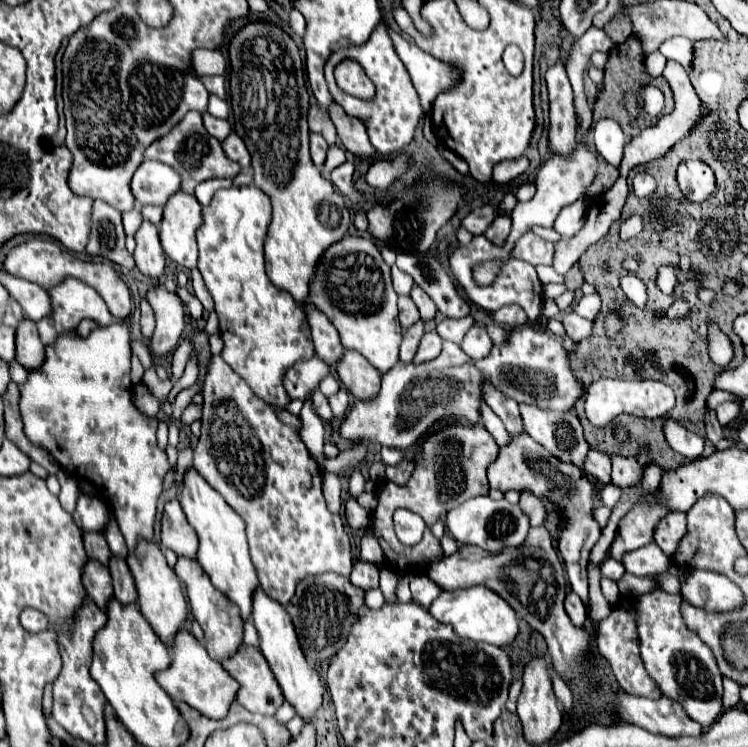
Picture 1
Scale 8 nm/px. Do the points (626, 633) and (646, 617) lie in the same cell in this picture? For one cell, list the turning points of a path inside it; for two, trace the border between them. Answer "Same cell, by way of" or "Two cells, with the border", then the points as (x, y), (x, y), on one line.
Two cells, with the border (633, 601), (638, 642), (640, 642), (640, 656), (649, 677), (658, 685), (662, 696)

